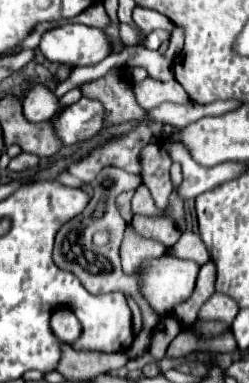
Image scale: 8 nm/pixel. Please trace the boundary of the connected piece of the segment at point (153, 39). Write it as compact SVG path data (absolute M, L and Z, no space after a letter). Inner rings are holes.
M152 31L152 33L144 39L144 45L148 45L148 49L158 49L160 43L162 43L164 39L168 39L168 37L170 37L170 35L164 33L164 31Z

